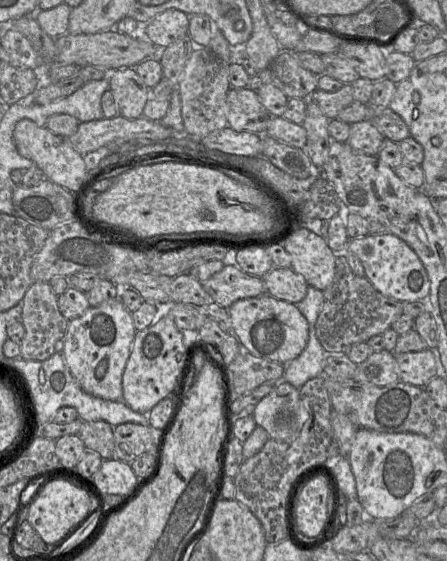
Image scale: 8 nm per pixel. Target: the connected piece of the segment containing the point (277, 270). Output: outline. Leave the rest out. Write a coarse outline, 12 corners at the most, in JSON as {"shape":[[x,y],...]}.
{"shape":[[291,267],[261,277],[266,293],[293,304],[309,284]]}

